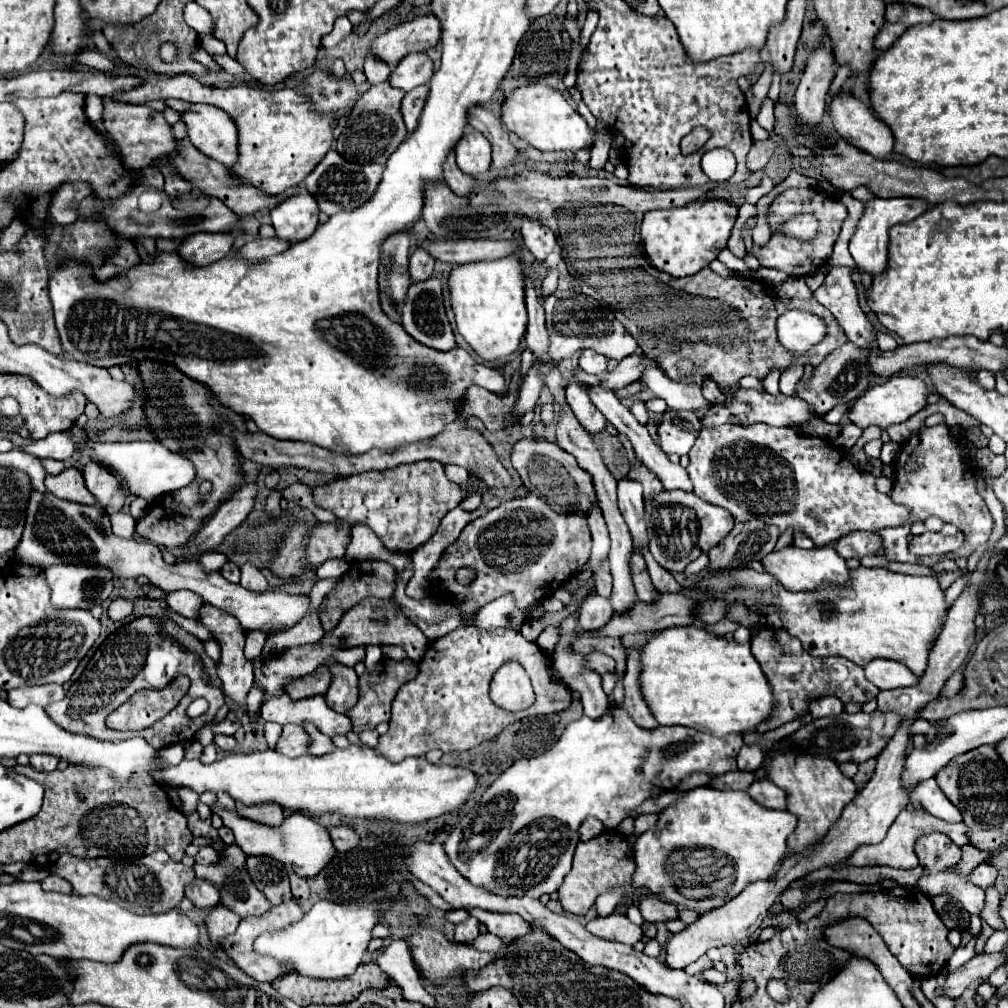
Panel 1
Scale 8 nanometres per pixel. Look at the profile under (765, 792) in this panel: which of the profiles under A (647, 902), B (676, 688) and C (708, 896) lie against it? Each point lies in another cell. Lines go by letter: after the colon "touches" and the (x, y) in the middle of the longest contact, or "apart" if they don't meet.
A: apart
B: apart
C: touches (762, 805)

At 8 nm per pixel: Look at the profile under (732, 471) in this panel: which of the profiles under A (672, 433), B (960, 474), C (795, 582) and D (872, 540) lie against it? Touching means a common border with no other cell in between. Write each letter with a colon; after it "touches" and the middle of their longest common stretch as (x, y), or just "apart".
A: touches (695, 440)
B: touches (901, 504)
C: touches (824, 546)
D: touches (853, 532)

